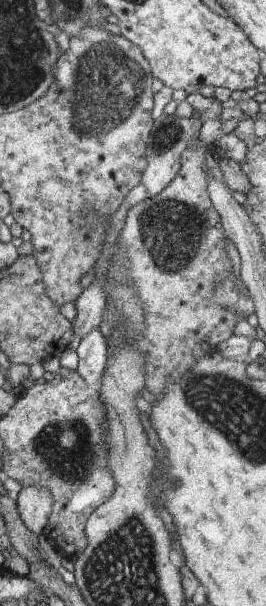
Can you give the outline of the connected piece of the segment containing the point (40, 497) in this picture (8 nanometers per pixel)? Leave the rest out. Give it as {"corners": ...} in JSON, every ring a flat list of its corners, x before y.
{"corners":[[25,486,18,493,17,510,32,534,43,535,49,515,53,510,53,494,49,488,39,486]]}

